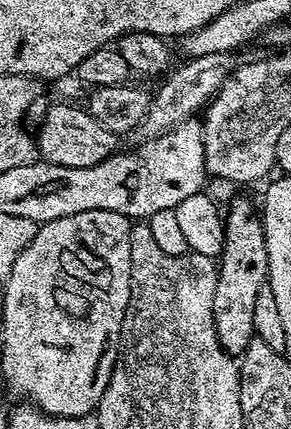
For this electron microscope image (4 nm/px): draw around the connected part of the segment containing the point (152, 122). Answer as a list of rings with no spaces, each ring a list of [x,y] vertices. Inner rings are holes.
[[[230,52],[202,54],[184,62],[188,64],[182,65],[181,68],[173,67],[167,73],[168,81],[157,92],[151,93],[148,101],[148,113],[140,123],[139,135],[144,138],[159,136],[160,133],[173,128],[175,124],[181,124],[182,121],[193,117],[196,111],[199,113],[215,96],[224,84],[226,77],[232,73],[233,68],[237,67],[238,60],[235,60],[236,58]]]

